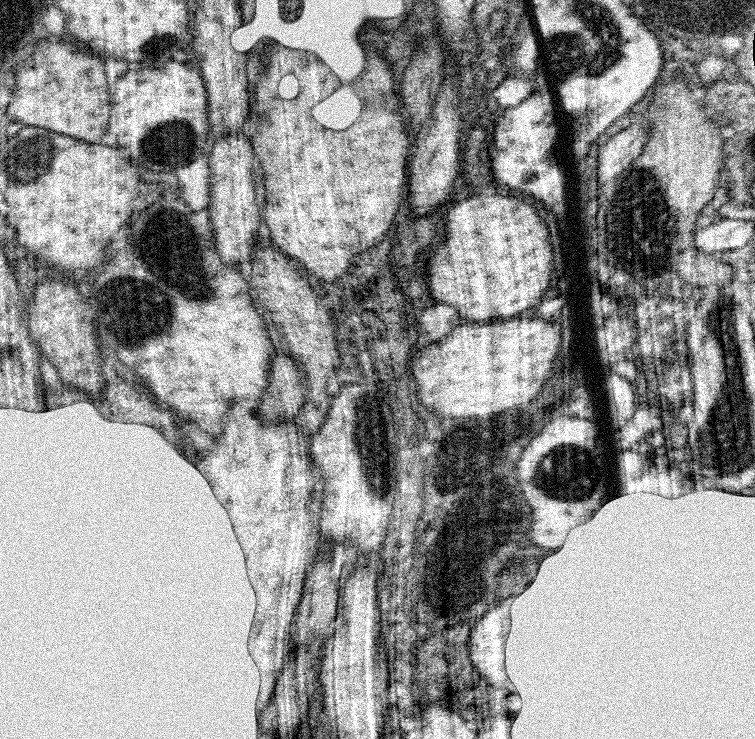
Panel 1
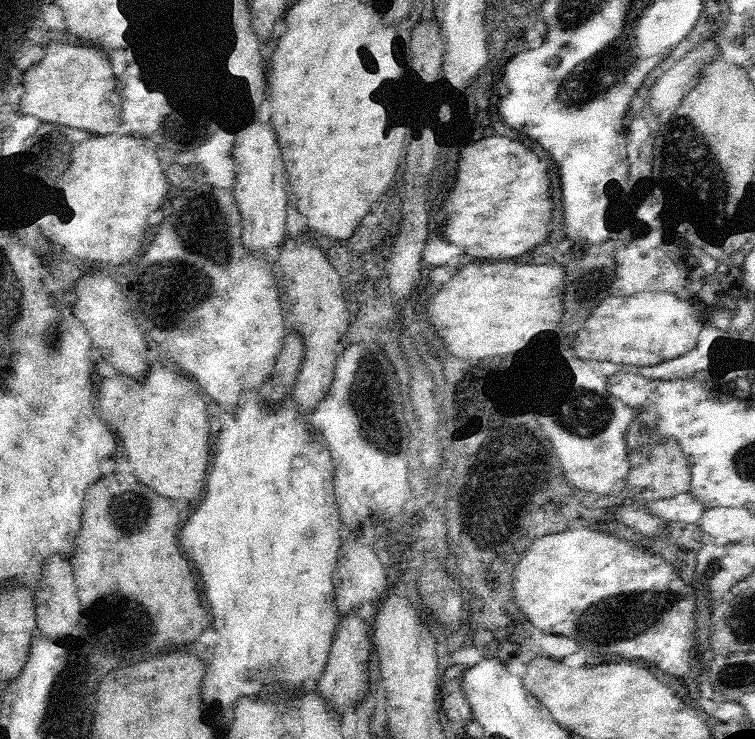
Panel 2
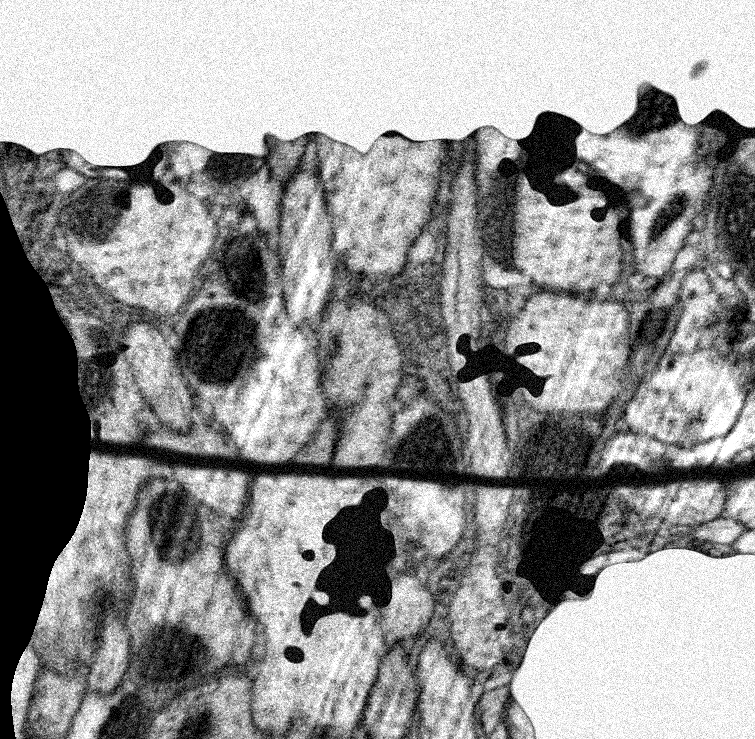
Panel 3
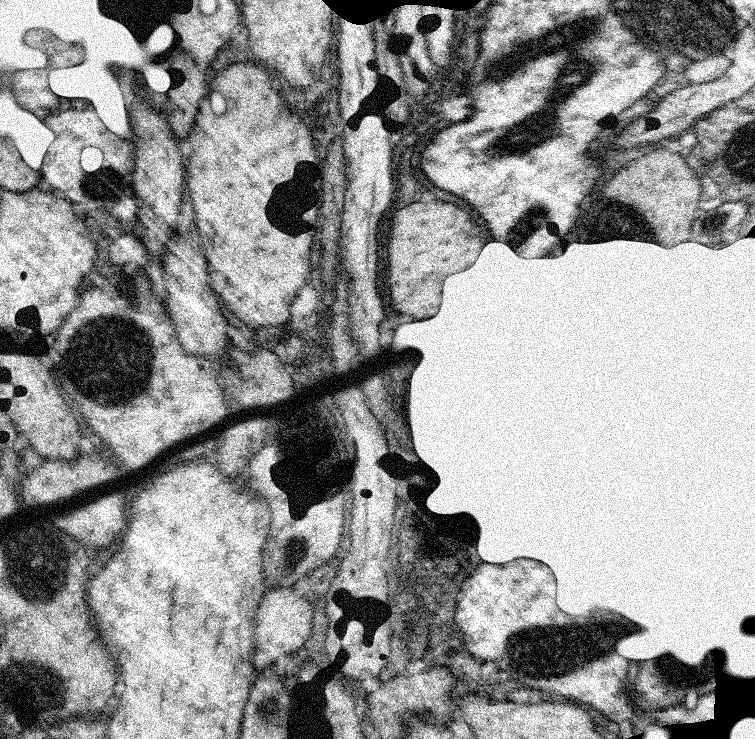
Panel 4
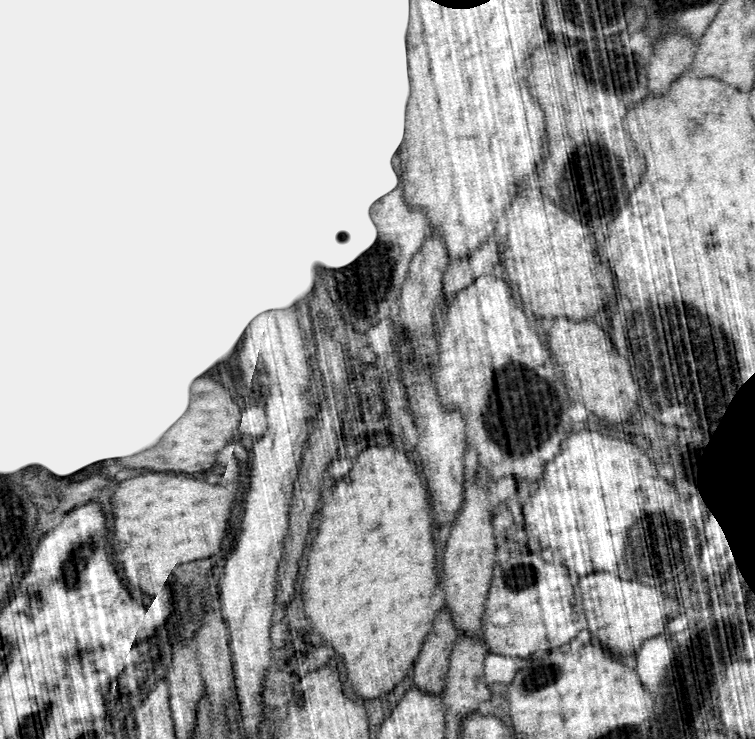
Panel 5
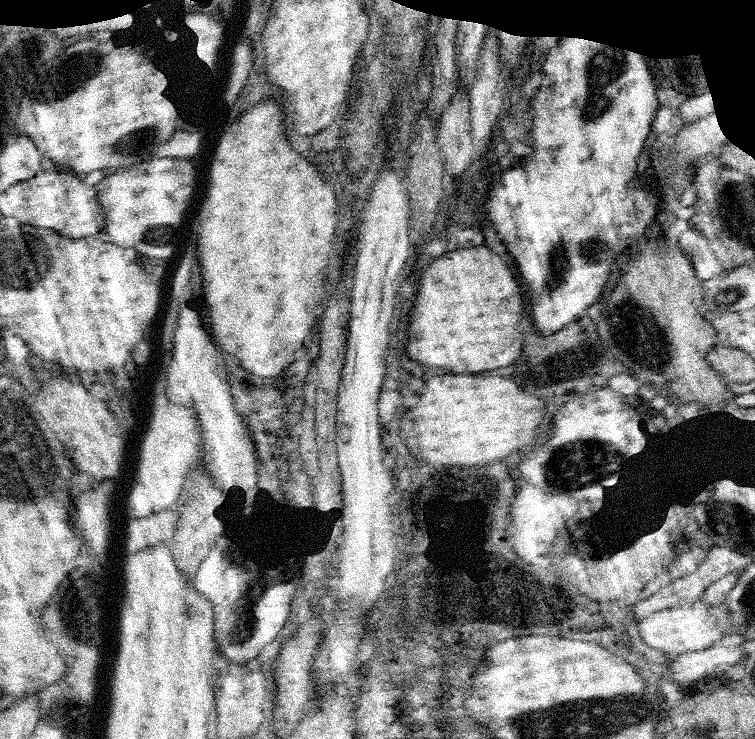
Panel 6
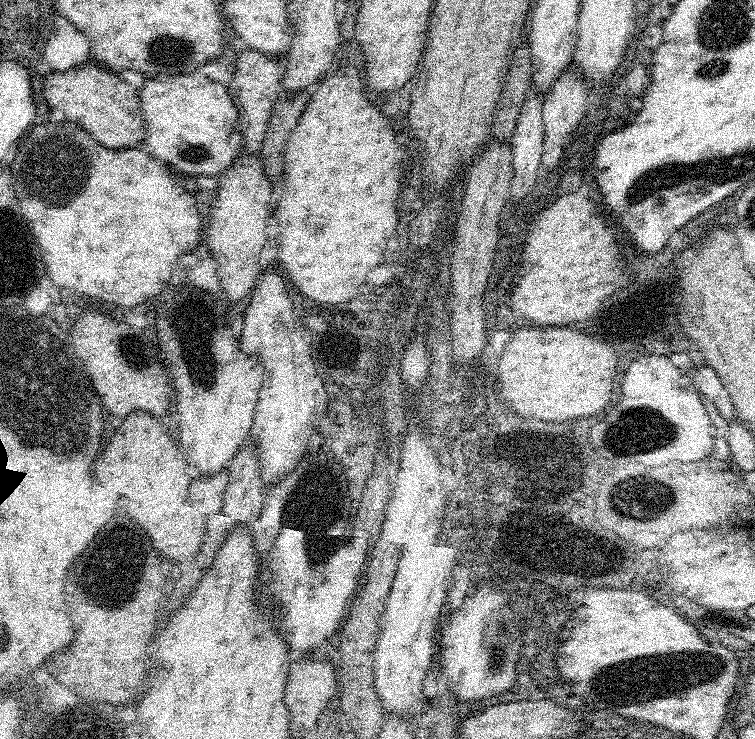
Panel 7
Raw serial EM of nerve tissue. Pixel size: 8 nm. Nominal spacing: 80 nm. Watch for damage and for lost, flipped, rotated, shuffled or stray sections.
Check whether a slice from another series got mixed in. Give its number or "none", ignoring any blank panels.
none

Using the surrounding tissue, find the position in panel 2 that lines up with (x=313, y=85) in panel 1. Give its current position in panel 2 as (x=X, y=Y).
(x=325, y=42)

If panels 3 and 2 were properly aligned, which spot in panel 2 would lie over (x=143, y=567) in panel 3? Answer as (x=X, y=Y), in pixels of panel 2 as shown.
(x=96, y=553)

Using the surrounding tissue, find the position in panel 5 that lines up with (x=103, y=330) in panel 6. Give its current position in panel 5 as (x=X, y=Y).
(x=573, y=467)

